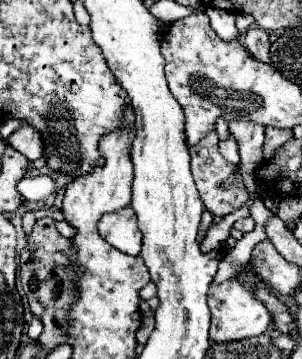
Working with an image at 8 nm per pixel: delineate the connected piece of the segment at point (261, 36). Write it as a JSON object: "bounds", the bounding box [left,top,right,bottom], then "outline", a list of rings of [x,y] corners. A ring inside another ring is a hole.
{"bounds":[244,29,270,63],"outline":[[[248,29],[246,35],[244,35],[244,43],[246,43],[246,49],[260,61],[264,63],[270,63],[270,57],[268,57],[268,49],[270,49],[270,41],[268,41],[268,31],[264,29]]]}

